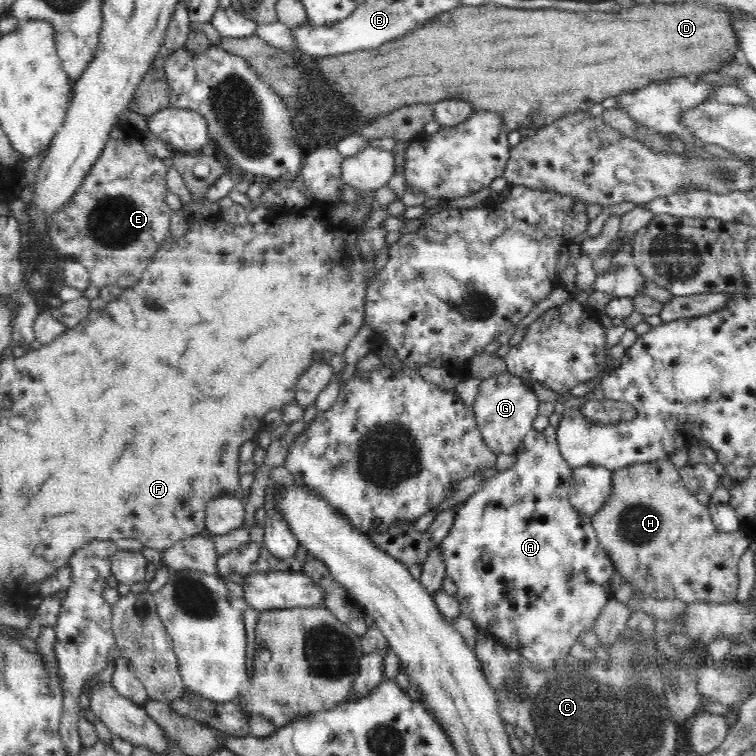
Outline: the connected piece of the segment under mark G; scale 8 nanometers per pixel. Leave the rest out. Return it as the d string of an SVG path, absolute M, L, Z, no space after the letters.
M510 371L481 379L479 391L471 405L475 422L482 434L484 444L496 454L516 455L522 447L522 440L533 430L534 420L539 415L540 400L530 387L528 380Z

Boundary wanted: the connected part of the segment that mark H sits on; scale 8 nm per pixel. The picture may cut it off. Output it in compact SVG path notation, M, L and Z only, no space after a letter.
M656 460L656 462L638 462L632 466L624 466L613 471L612 475L611 495L605 502L605 505L596 514L591 517L592 526L596 531L600 544L606 551L606 554L612 560L614 569L620 572L620 576L625 582L629 582L633 588L633 592L642 592L647 597L656 600L664 600L664 598L677 598L683 600L686 604L694 602L710 602L710 603L730 603L736 600L736 589L738 588L738 563L740 556L749 548L752 539L750 539L744 530L738 529L734 532L724 532L718 530L717 526L712 522L708 505L704 505L696 499L696 495L690 493L682 483L682 477L678 473L678 469L670 462L670 460Z

